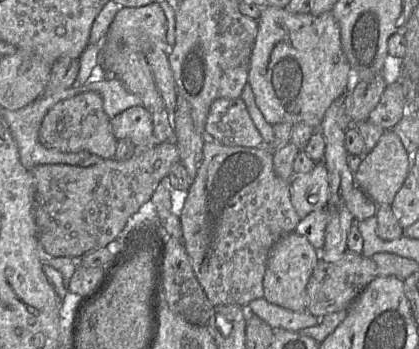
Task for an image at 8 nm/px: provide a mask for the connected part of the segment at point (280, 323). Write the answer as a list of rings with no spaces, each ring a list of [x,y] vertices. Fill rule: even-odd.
[[[263,297],[252,300],[246,309],[265,321],[274,331],[278,329],[300,331],[317,325],[321,318],[312,315],[307,310],[292,311],[272,304]]]

